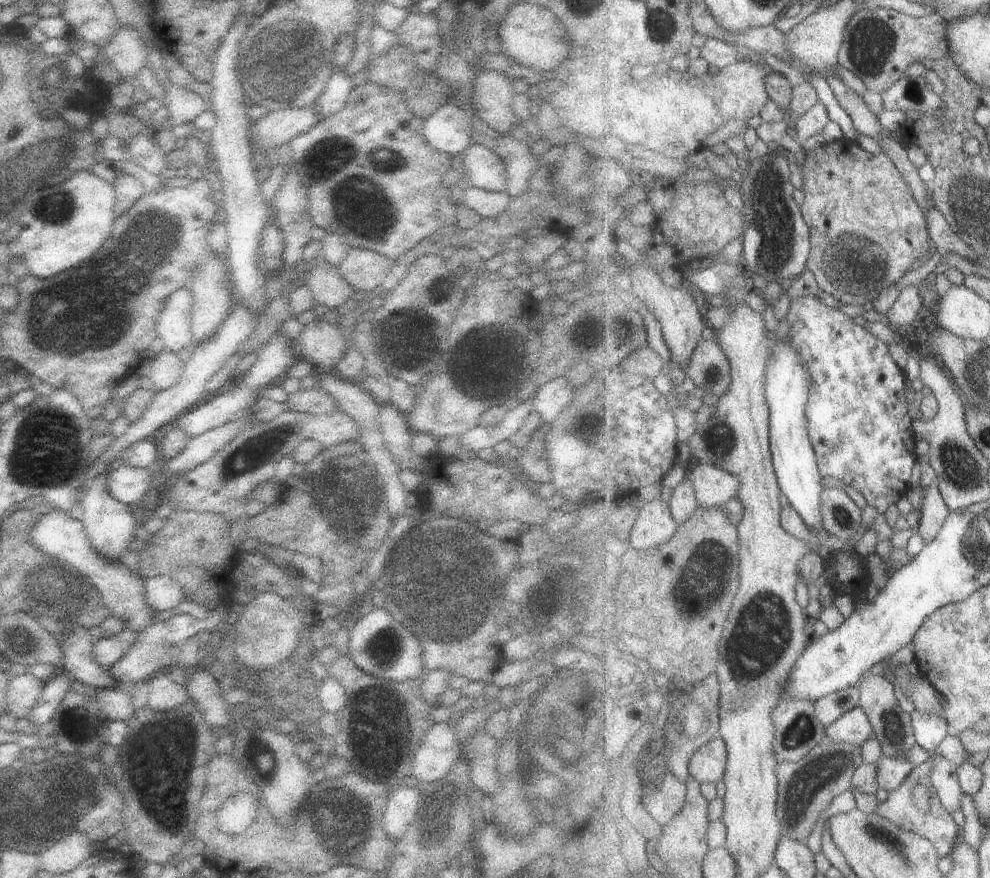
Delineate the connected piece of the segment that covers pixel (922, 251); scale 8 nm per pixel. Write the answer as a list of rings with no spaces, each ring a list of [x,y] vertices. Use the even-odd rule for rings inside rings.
[[[843,137],[804,153],[802,173],[814,175],[814,194],[806,194],[802,205],[813,244],[808,269],[815,275],[821,290],[831,293],[842,303],[875,303],[886,288],[907,276],[916,260],[935,250],[924,207],[916,200],[895,159],[886,152],[873,154],[864,151],[857,141]]]

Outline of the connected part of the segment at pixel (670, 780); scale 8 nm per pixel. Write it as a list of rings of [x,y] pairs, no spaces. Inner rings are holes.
[[[672,770],[664,774],[664,778],[658,778],[654,784],[656,788],[644,794],[644,806],[650,810],[650,814],[656,820],[666,822],[684,808],[689,793],[689,784],[682,782]]]

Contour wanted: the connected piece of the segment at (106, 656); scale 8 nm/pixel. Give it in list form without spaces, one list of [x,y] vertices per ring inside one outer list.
[[[92,627],[89,631],[94,641],[96,662],[107,669],[112,668],[120,658],[124,658],[124,654],[132,648],[137,638],[137,633],[128,628],[111,637],[105,637],[100,628]]]

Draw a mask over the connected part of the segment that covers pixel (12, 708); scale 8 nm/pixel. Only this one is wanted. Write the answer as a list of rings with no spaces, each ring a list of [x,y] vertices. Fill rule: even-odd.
[[[30,672],[9,680],[8,690],[6,690],[8,711],[20,723],[28,719],[32,709],[42,698],[44,688],[46,688],[45,683]]]

